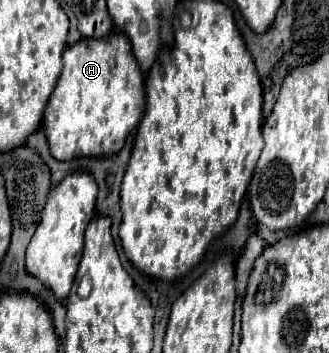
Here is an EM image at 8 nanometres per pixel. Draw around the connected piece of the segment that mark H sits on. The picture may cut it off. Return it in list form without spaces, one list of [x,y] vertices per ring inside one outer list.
[[[113,30],[111,36],[103,40],[81,38],[65,48],[63,70],[45,108],[43,128],[49,150],[57,160],[117,154],[125,138],[137,128],[143,110],[143,72],[127,36]]]

